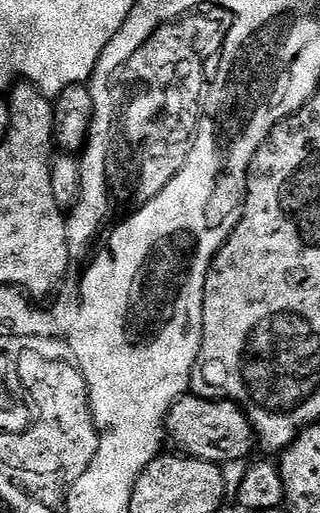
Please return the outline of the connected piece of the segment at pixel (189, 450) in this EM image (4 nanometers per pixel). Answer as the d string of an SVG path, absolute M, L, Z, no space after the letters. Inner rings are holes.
M186 394L174 404L167 417L167 436L178 453L194 456L196 460L206 460L224 466L236 460L245 460L248 452L255 448L255 433L250 413L242 405L231 400L206 400L204 396Z

